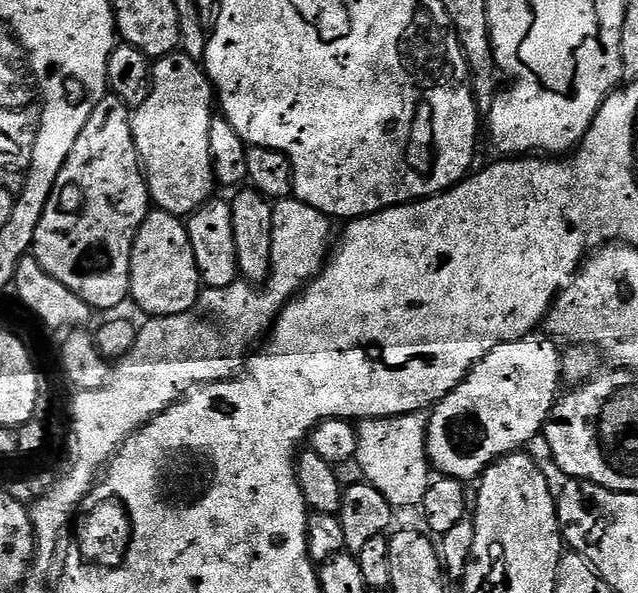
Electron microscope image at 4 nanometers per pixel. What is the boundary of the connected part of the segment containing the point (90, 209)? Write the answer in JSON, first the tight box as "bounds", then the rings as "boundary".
{"bounds":[31,94,150,310],"boundary":[[[105,94],[98,102],[98,106],[94,106],[94,114],[90,114],[90,122],[86,122],[86,126],[82,126],[82,134],[78,134],[78,142],[74,142],[74,150],[70,150],[70,158],[66,158],[66,166],[62,166],[62,174],[58,174],[58,178],[54,182],[54,190],[46,202],[46,210],[38,222],[38,230],[32,239],[31,255],[35,256],[46,274],[52,275],[62,286],[68,287],[78,298],[84,299],[93,310],[116,308],[123,300],[127,301],[129,299],[132,290],[130,286],[130,262],[132,261],[132,251],[136,241],[136,231],[140,229],[142,222],[150,211],[148,181],[136,149],[136,139],[132,129],[133,115],[133,109],[129,108],[126,102],[122,102],[117,96],[111,94]]]}

